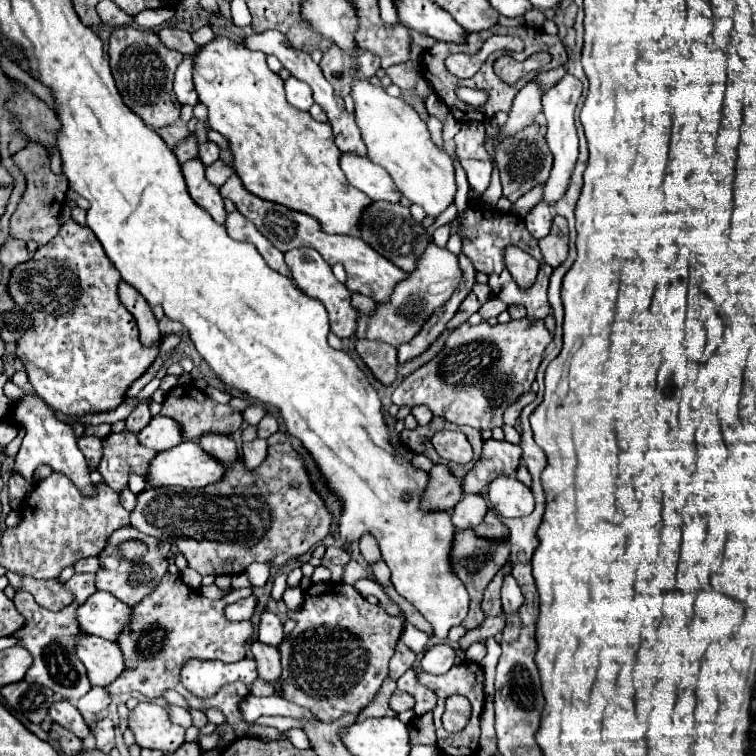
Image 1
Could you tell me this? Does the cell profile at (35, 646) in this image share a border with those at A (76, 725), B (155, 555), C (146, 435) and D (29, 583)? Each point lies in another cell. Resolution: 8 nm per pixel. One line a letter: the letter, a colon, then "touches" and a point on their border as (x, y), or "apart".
A: touches (66, 699)
B: touches (95, 582)
C: apart
D: touches (43, 605)

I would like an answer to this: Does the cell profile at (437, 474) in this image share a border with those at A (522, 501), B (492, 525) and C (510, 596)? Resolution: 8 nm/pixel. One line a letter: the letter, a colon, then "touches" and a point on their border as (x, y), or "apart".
A: apart
B: apart
C: apart

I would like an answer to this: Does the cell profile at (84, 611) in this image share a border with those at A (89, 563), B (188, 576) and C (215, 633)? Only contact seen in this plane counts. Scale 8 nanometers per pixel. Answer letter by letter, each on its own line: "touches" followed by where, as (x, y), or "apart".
A: apart
B: apart
C: touches (127, 624)

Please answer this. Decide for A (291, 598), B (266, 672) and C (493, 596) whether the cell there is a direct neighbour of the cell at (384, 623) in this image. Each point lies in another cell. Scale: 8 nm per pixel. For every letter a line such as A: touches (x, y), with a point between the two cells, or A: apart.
A: touches (300, 604)
B: touches (281, 672)
C: apart

